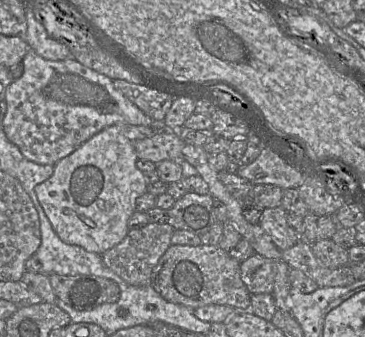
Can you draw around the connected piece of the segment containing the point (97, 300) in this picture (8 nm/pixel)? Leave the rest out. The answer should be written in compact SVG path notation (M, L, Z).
M52 274L48 277L56 298L79 311L113 303L120 295L119 286L114 281L93 274Z

